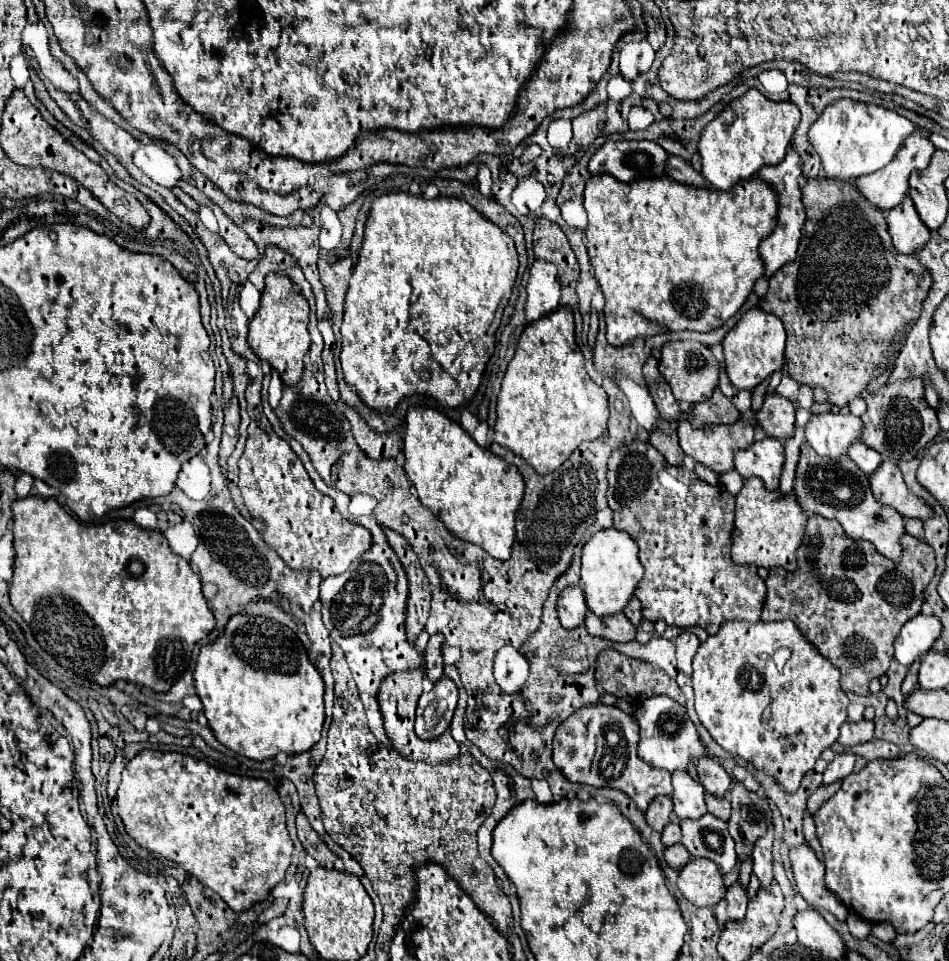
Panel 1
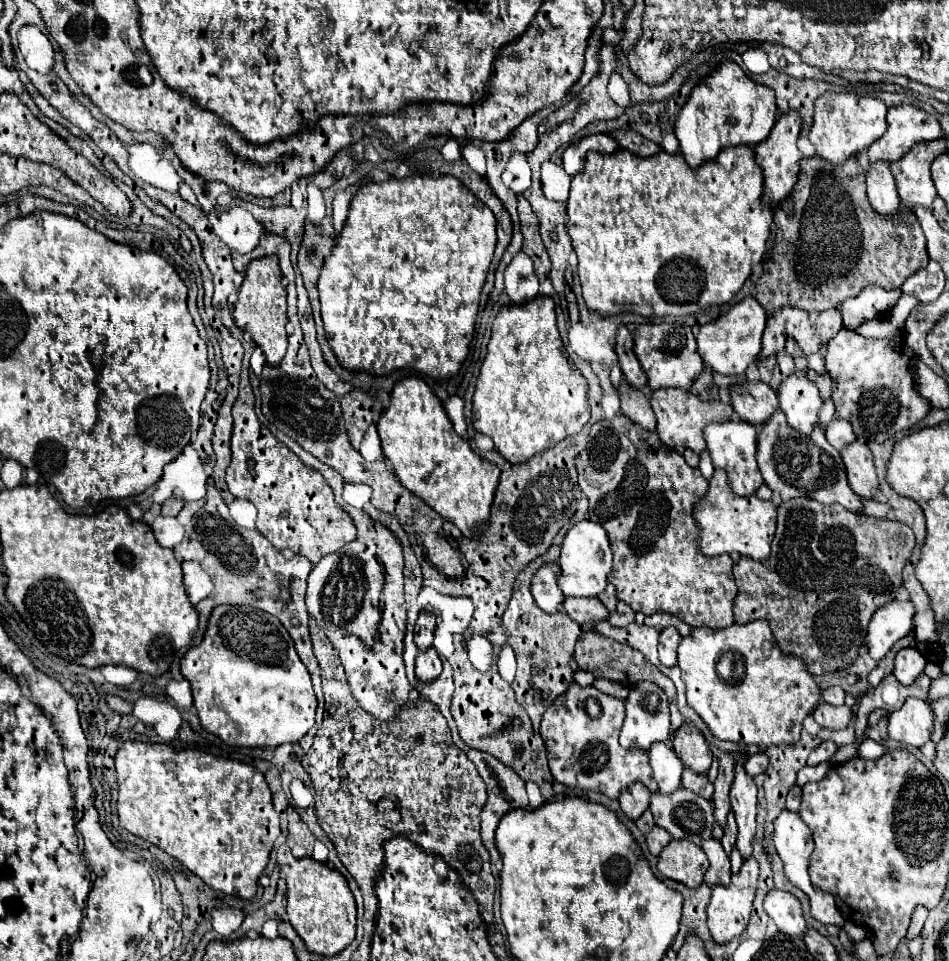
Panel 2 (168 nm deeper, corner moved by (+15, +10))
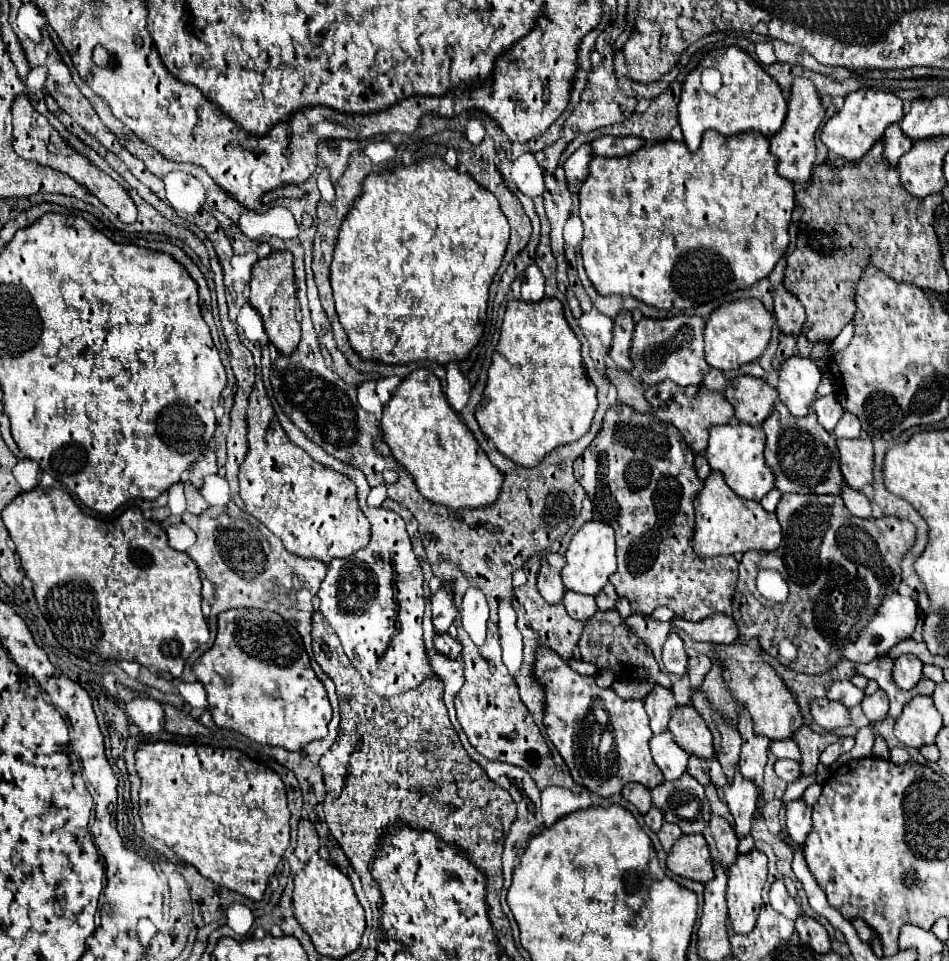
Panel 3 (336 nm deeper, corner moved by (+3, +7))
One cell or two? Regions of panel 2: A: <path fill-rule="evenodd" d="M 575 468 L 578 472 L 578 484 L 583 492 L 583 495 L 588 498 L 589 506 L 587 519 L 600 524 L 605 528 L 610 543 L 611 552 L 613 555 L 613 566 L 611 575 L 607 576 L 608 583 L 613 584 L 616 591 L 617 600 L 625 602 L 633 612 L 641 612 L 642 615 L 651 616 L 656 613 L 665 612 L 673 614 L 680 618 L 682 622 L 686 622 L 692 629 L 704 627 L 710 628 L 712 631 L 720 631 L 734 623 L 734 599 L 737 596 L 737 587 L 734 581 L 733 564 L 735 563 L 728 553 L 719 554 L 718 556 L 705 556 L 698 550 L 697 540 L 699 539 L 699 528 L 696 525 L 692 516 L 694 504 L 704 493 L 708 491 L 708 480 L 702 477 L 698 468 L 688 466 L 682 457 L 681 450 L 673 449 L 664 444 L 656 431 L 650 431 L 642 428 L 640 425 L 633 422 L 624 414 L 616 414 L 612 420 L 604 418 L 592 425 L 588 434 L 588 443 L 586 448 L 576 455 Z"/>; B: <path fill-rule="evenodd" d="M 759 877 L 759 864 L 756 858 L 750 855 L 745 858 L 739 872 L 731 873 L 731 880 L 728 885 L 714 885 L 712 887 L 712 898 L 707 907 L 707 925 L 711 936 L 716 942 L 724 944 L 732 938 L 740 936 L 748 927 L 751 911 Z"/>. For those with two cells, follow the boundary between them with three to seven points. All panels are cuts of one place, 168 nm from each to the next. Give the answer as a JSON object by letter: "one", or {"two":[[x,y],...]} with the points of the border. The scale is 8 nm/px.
{"A":"one","B":"one"}

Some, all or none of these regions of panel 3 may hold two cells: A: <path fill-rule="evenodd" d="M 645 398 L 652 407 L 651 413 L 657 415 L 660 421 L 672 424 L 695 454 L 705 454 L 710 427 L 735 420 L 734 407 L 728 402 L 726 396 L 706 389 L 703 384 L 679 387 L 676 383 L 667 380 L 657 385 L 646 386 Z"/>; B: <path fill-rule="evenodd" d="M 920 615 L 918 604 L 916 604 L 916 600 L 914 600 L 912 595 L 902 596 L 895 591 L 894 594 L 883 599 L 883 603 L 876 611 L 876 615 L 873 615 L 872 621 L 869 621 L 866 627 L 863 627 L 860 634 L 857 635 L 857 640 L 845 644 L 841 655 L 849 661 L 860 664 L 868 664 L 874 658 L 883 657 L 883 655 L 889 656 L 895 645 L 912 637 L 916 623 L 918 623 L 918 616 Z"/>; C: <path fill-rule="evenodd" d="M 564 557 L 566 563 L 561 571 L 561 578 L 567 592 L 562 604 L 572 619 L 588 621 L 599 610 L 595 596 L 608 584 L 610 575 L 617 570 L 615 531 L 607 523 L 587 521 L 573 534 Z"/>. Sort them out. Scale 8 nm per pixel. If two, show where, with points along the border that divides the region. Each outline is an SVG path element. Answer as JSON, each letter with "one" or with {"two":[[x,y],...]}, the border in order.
{"A":"one","B":"one","C":{"two":[[567,590],[581,593],[594,596]]}}

